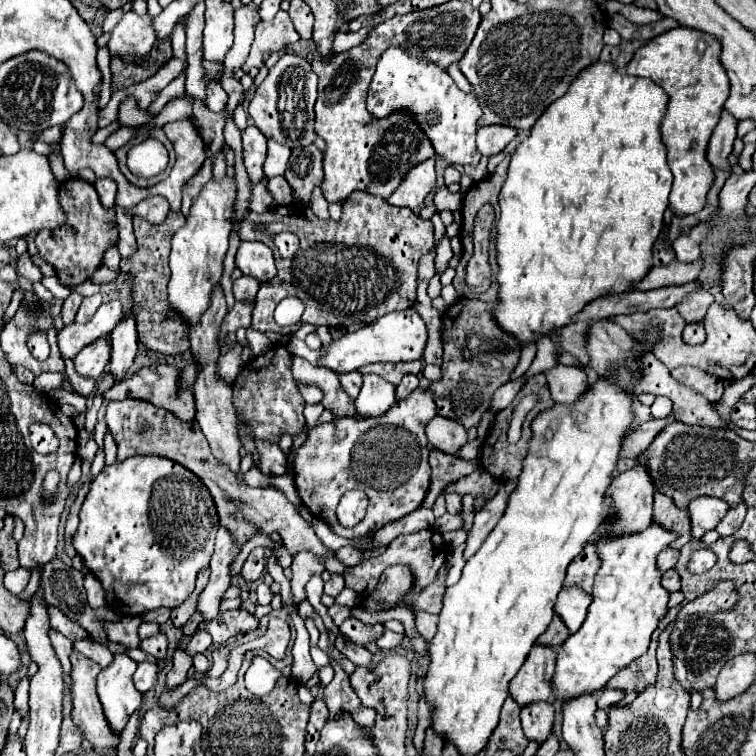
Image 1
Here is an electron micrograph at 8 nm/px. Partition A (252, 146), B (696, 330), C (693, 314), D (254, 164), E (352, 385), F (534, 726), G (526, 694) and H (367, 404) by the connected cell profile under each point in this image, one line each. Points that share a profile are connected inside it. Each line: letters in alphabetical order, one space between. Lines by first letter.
A D
B
C
E
F
G
H

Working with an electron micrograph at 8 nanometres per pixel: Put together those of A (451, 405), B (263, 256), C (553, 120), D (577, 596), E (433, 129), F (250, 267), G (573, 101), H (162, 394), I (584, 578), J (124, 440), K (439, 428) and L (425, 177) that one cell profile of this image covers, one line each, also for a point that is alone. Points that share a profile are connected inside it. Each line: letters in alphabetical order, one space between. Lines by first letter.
A
B F
C G
D
E
H
I
J
K
L

